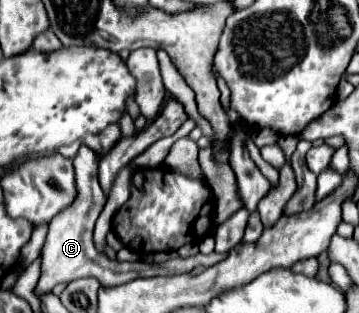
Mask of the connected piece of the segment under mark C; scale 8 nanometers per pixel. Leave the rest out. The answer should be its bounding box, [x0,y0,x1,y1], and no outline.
[34,145,226,297]

